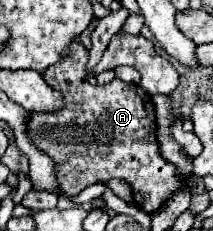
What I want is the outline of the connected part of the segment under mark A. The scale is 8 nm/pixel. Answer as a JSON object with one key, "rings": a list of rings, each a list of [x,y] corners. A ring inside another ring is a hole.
{"rings":[[[72,43],[68,55],[42,73],[52,89],[64,93],[66,109],[56,113],[32,113],[28,137],[56,161],[58,181],[68,197],[78,195],[92,183],[106,183],[116,177],[132,185],[136,205],[152,215],[166,205],[176,189],[186,187],[176,167],[160,155],[154,103],[140,85],[130,85],[122,79],[114,79],[108,85],[88,83],[86,63],[88,51],[84,45]]]}

